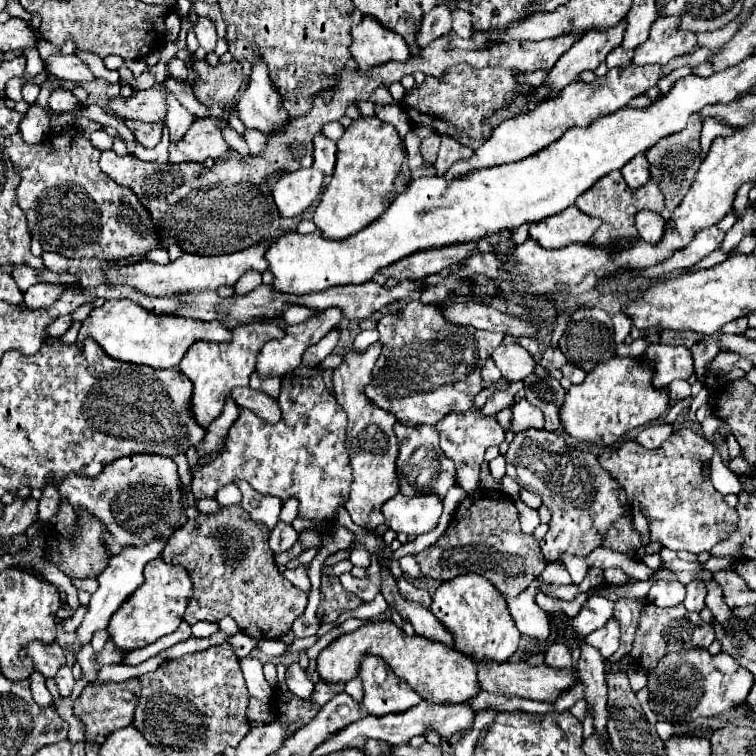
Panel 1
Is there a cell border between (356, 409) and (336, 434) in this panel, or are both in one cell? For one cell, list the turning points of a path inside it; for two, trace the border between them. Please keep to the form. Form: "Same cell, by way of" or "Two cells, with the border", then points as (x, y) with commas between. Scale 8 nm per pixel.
Two cells, with the border (334, 396), (336, 402), (347, 414), (349, 459), (351, 471), (353, 472), (353, 482), (345, 507)

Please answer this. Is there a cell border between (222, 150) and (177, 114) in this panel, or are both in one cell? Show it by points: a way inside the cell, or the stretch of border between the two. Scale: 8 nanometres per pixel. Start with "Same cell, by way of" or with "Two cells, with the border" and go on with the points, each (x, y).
Two cells, with the border (171, 143), (177, 143), (177, 141), (182, 140), (183, 135), (186, 135), (186, 132), (188, 132), (190, 126), (192, 126), (193, 121), (195, 120)

